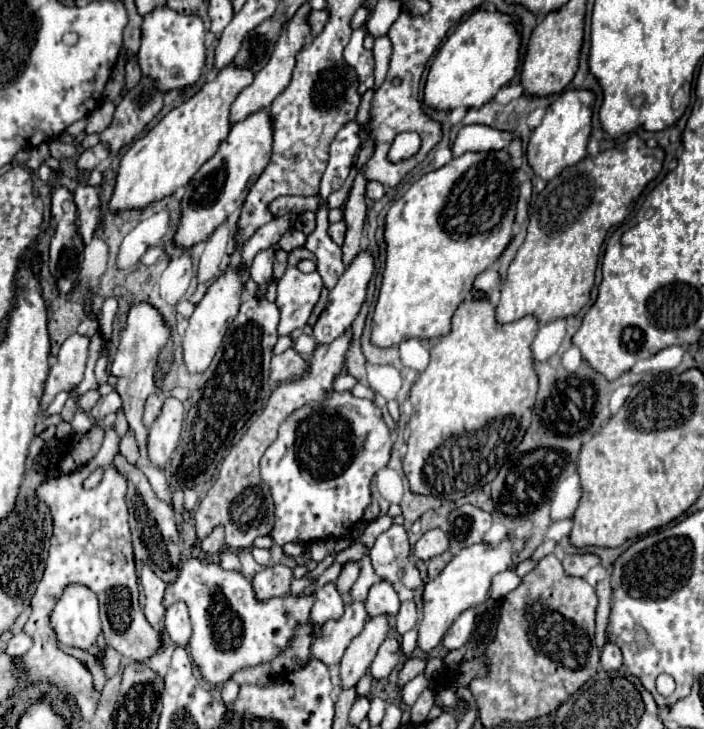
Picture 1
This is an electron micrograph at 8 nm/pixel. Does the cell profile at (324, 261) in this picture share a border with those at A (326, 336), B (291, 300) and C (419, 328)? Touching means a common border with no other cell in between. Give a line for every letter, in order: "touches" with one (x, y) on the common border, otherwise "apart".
A: touches (338, 279)
B: touches (320, 277)
C: apart

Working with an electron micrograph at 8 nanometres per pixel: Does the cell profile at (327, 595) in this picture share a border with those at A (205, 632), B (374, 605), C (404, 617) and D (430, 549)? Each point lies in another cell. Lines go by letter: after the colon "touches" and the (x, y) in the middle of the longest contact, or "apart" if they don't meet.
A: touches (311, 606)
B: apart
C: apart
D: apart

